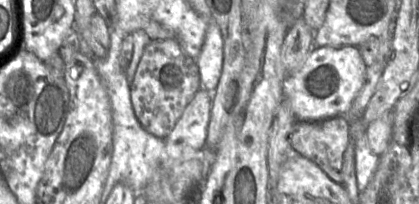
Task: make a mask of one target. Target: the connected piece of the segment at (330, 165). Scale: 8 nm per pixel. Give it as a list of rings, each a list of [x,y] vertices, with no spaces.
[[[345,116],[313,121],[297,121],[290,135],[293,149],[319,166],[334,182],[343,183],[344,153],[350,141],[350,122]]]

